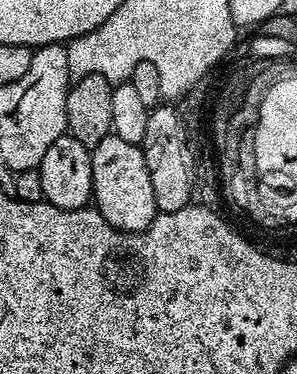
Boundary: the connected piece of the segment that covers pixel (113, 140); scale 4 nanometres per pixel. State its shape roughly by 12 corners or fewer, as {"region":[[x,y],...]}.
{"region":[[111,135],[92,153],[92,200],[123,232],[158,215],[143,147]]}

